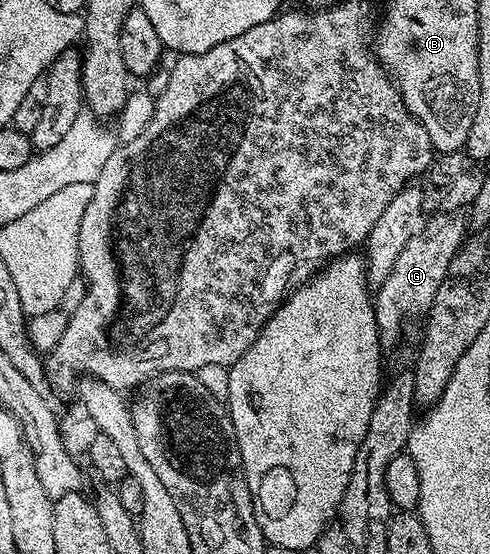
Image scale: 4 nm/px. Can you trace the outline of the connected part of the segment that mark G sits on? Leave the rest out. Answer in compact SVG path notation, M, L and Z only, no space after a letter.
M442 213L437 216L408 240L395 260L394 269L376 289L376 326L384 349L389 350L398 344L405 324L414 312L428 313L430 306L434 304L436 291L446 278L447 268L466 239L467 222L462 215Z

